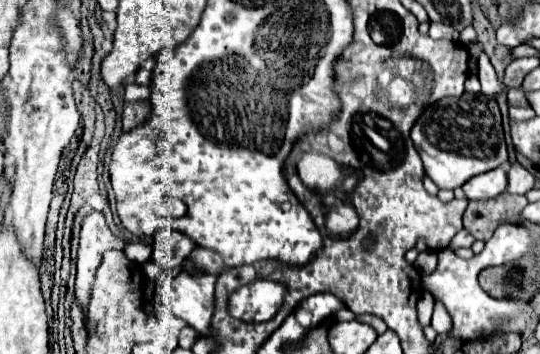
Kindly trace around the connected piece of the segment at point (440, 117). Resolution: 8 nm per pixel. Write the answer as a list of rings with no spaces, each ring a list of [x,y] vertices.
[[[482,93],[446,97],[426,107],[412,127],[412,141],[422,157],[426,175],[440,189],[462,187],[474,175],[496,169],[508,161],[498,103]]]

